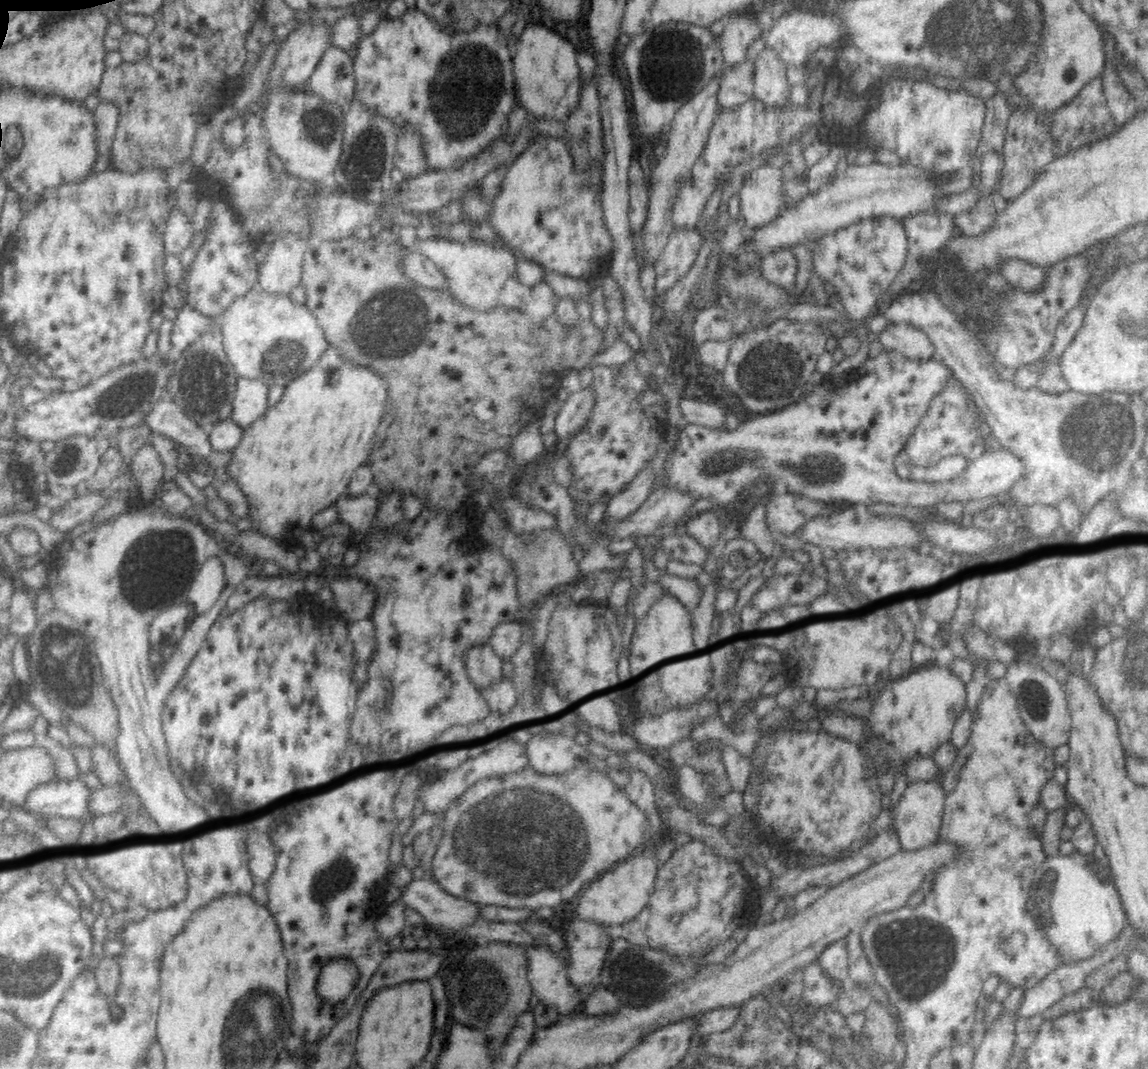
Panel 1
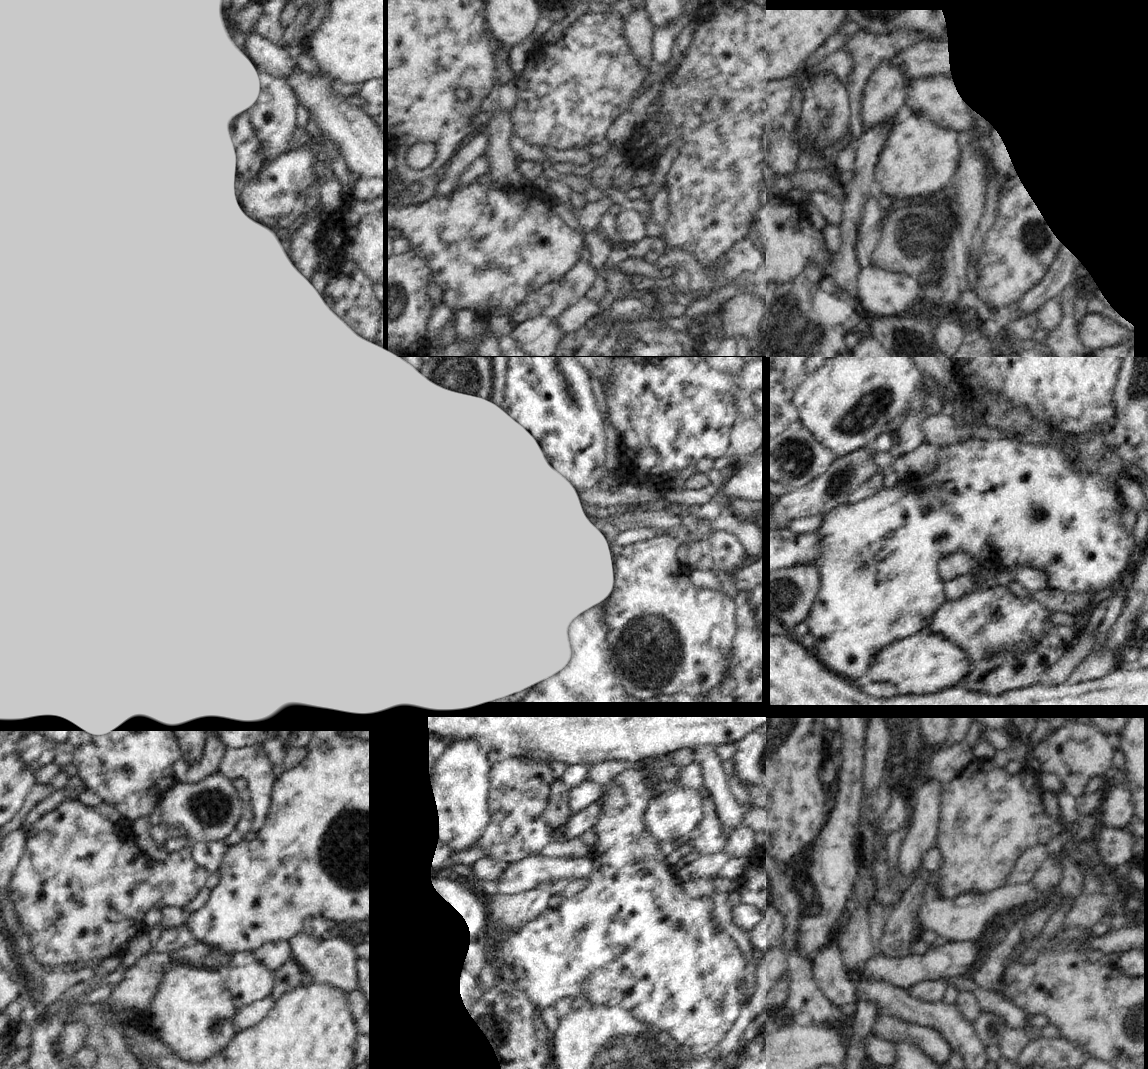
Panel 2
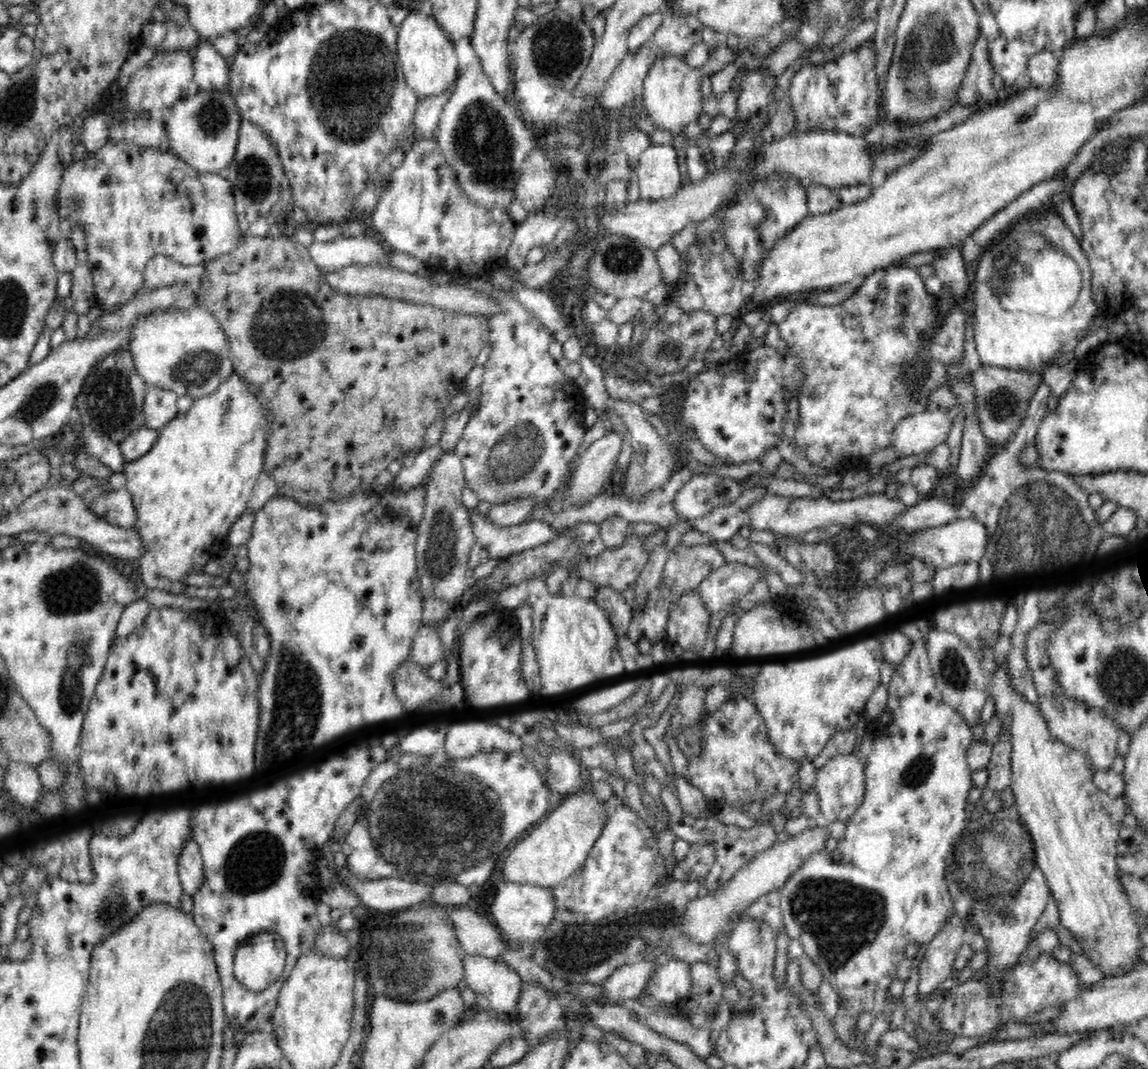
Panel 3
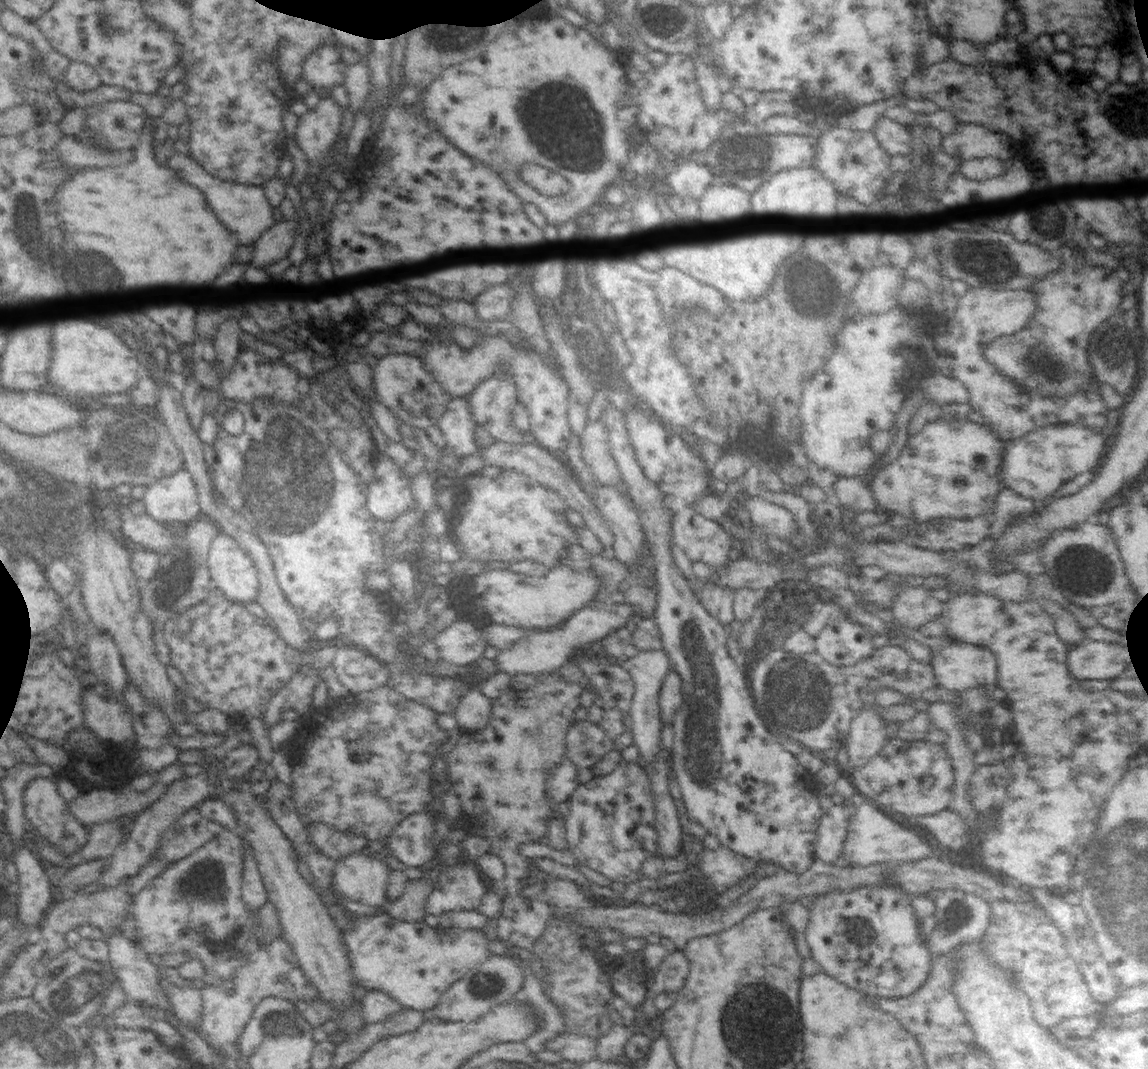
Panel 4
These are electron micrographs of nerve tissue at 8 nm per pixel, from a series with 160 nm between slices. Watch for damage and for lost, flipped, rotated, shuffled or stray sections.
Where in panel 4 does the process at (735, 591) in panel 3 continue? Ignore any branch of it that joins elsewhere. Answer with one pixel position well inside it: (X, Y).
(560, 782)

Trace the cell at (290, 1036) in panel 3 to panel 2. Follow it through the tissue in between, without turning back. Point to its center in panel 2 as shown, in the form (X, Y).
(917, 159)

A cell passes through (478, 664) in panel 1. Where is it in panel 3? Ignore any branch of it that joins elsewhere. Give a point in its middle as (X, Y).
(412, 685)

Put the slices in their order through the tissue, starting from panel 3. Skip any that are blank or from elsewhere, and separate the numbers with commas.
3, 1, 4, 2

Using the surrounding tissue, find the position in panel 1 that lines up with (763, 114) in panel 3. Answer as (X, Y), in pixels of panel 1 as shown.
(873, 147)

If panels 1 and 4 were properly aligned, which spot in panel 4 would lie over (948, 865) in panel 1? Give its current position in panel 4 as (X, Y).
(290, 914)

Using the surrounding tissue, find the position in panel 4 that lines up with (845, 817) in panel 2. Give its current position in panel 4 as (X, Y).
(653, 427)

